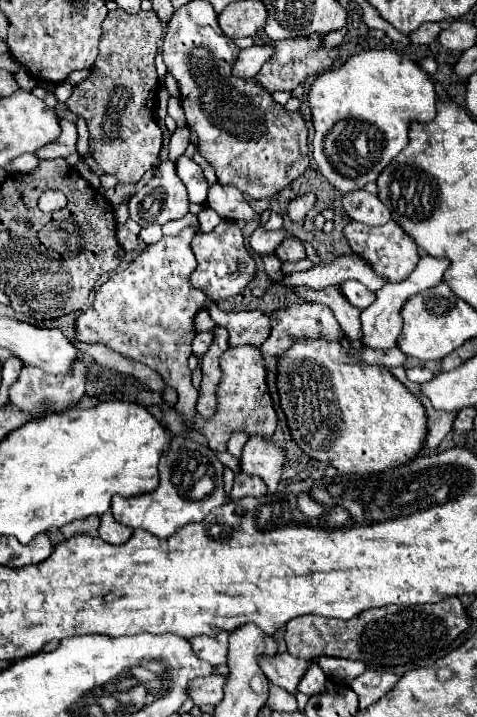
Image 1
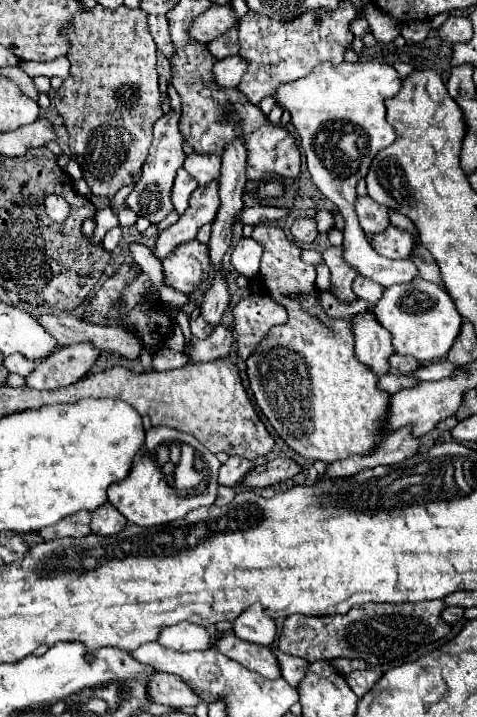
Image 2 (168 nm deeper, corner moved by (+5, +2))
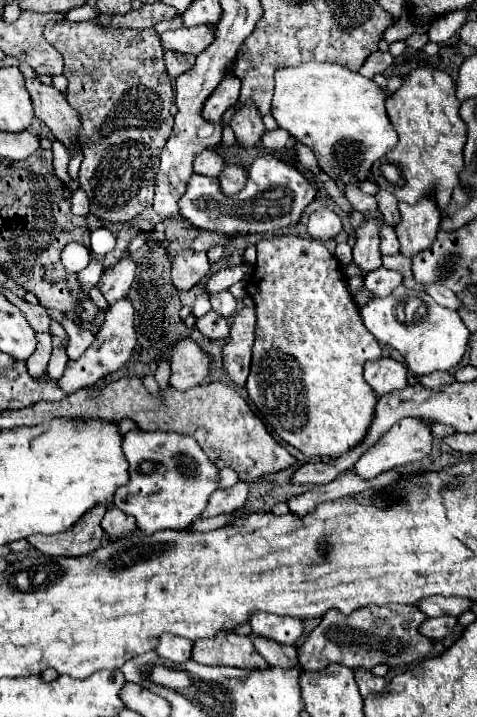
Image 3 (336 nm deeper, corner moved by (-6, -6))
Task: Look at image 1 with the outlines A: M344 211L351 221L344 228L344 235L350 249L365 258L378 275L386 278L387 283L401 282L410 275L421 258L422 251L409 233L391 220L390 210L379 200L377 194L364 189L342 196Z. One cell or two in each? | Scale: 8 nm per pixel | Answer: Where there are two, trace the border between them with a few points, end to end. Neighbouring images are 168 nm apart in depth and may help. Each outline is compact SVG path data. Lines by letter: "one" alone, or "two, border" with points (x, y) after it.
A: two, border (352, 220), (354, 219), (368, 225), (381, 225), (390, 220)

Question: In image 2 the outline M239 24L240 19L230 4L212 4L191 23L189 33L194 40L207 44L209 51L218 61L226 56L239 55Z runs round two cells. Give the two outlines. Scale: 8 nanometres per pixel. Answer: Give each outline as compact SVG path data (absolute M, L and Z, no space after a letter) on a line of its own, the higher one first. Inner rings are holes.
M212 4L207 11L198 16L189 27L190 36L194 40L209 45L209 42L226 34L233 27L238 27L240 19L230 4Z
M233 27L226 34L217 37L209 42L209 51L218 60L225 59L226 56L239 55L240 40L238 38L238 27Z

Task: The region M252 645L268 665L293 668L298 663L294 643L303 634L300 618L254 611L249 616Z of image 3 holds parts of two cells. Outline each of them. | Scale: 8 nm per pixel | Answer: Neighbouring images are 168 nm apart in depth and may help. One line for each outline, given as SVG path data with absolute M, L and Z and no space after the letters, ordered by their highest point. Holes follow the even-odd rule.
M254 611L249 616L251 634L266 637L283 645L294 645L303 634L304 624L300 618Z
M249 634L256 652L266 660L268 665L280 668L293 668L298 663L297 648L294 645L283 645L272 639Z

